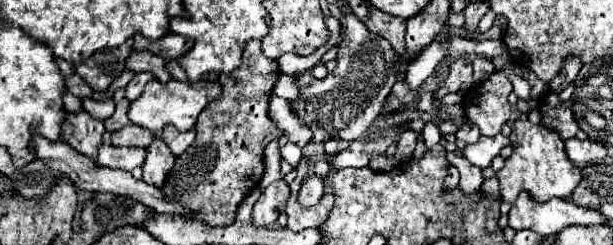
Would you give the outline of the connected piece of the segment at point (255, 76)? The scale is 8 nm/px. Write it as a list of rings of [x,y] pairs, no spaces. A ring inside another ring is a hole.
[[[251,40],[243,48],[241,66],[237,68],[237,78],[225,76],[221,80],[223,96],[201,112],[199,122],[195,126],[197,132],[195,144],[175,160],[175,168],[169,174],[163,188],[167,198],[179,198],[179,202],[187,202],[187,206],[199,206],[201,212],[199,216],[195,216],[197,220],[205,220],[209,226],[231,226],[235,222],[235,214],[241,200],[247,196],[249,190],[253,190],[253,186],[259,184],[265,168],[263,150],[271,140],[279,140],[283,136],[283,132],[269,118],[269,96],[277,78],[279,78],[277,62],[263,56],[259,40]]]

